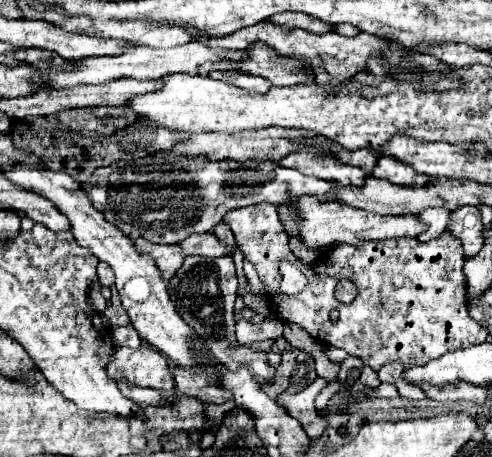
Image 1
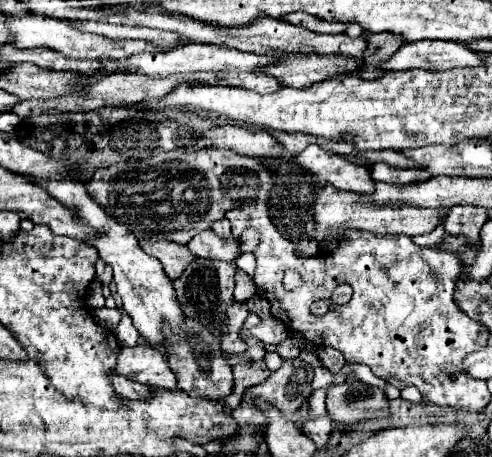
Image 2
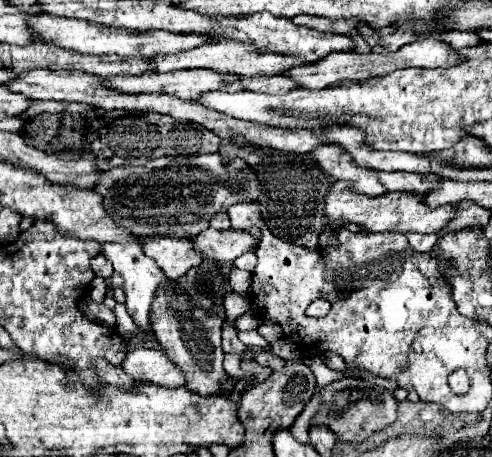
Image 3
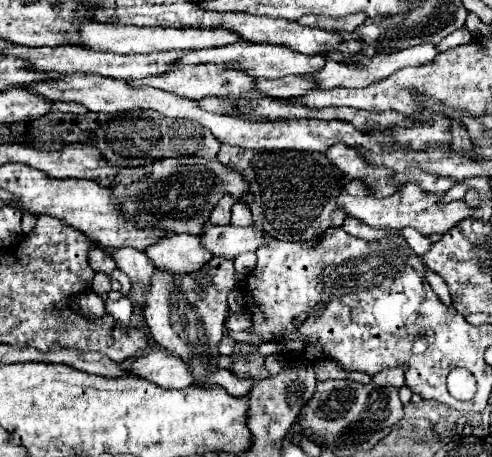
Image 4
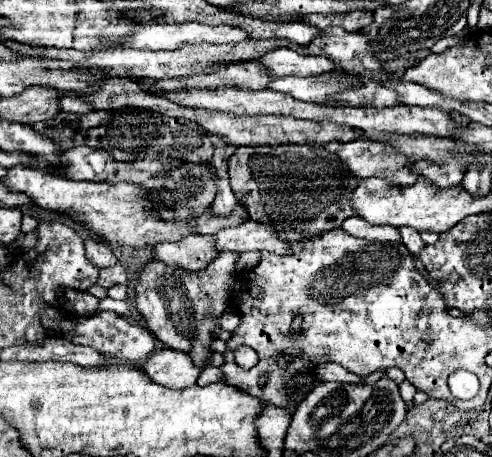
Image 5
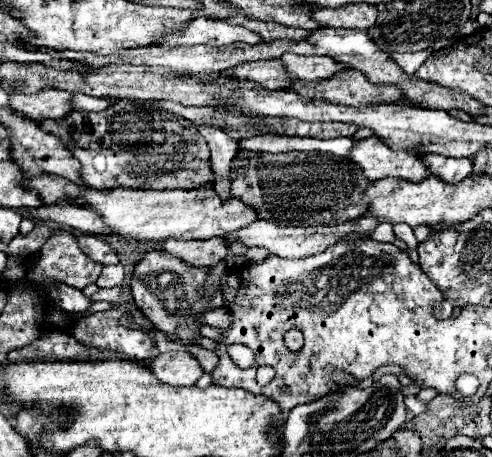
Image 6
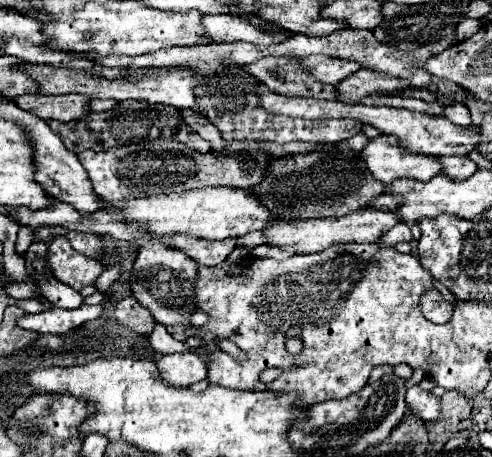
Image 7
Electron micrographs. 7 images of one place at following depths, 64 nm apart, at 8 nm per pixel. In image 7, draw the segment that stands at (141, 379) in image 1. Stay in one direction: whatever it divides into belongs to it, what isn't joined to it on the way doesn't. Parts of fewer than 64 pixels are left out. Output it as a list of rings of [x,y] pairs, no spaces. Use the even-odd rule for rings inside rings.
[[[192,352],[162,356],[160,360],[156,360],[156,366],[162,380],[170,386],[190,386],[204,380],[208,372],[204,360]]]

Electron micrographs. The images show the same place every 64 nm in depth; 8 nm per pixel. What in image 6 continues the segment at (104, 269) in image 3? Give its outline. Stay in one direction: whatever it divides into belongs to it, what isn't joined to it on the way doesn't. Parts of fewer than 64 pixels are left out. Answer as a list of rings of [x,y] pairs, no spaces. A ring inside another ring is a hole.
[[[80,234],[78,244],[80,244],[82,252],[88,258],[92,258],[94,262],[98,262],[98,264],[118,264],[118,256],[108,246],[108,242],[104,242],[104,240],[100,240],[92,234]]]

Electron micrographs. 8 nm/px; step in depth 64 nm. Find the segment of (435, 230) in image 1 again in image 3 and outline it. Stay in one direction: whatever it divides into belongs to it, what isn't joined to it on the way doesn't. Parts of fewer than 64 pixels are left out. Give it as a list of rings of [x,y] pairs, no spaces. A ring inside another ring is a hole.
[[[416,234],[416,238],[408,238],[408,242],[416,252],[430,252],[438,238],[438,234]]]

